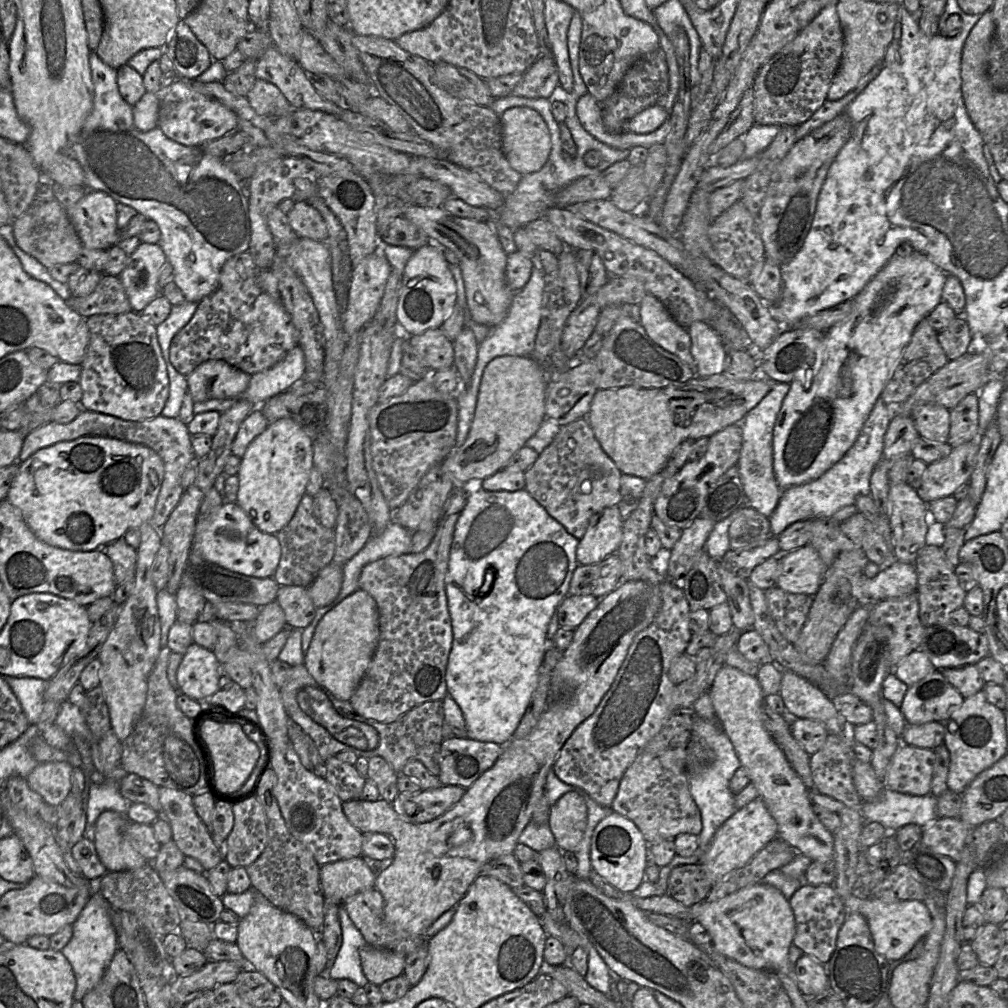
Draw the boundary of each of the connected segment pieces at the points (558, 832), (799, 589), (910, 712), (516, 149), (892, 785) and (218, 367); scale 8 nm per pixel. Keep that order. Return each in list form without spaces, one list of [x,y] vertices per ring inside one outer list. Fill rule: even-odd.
[[[576,791],[566,792],[550,807],[548,825],[561,851],[574,852],[581,841],[586,823],[585,800]]]
[[[810,544],[780,555],[777,586],[789,593],[814,596],[828,567]]]
[[[934,669],[926,677],[908,687],[899,708],[907,725],[944,722],[964,700],[942,671]]]
[[[513,107],[505,110],[500,119],[503,150],[510,166],[521,175],[540,170],[551,151],[549,130],[542,116],[529,107]]]
[[[902,743],[887,767],[885,787],[916,796],[930,794],[935,763],[934,749]]]
[[[207,360],[185,376],[194,403],[232,398],[244,392],[250,376],[224,360]]]

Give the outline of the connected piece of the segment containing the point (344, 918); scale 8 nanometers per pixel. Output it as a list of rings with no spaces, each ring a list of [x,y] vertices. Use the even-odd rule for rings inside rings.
[[[339,905],[338,916],[342,931],[342,944],[330,968],[330,978],[349,979],[363,988],[368,983],[368,979],[362,971],[360,951],[367,943],[343,905]]]

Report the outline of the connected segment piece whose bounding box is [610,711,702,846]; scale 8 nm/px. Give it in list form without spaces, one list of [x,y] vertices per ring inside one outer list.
[[[675,712],[642,748],[623,774],[610,809],[631,820],[649,846],[679,834],[699,835],[701,813],[689,787],[686,746],[692,736],[693,712]]]

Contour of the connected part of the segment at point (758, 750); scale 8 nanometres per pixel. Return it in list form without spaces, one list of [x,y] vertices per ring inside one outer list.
[[[723,665],[708,691],[717,723],[730,738],[741,765],[747,770],[759,797],[777,823],[777,837],[790,844],[811,861],[834,860],[834,836],[813,811],[811,789],[790,765],[783,750],[762,721],[764,694],[756,676]]]

